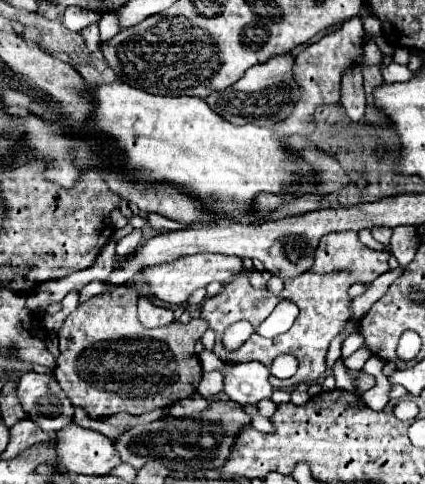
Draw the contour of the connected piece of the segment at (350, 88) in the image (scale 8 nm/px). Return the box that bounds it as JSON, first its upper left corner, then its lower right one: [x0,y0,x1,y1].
[341,65,365,123]

